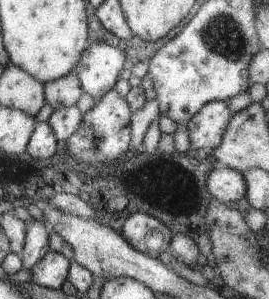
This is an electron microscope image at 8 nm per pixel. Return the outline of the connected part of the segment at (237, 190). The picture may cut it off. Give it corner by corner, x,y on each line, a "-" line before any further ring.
218,165
208,174
207,188
213,198
224,203
237,203
247,194
244,176
239,171
222,165

